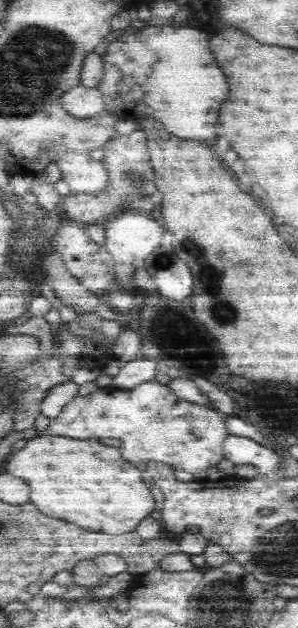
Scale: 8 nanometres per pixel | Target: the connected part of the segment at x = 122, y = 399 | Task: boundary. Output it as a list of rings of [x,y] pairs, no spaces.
[[[152,378],[150,381],[140,382],[129,390],[102,391],[101,388],[86,395],[76,396],[64,407],[56,419],[51,420],[46,433],[60,434],[76,439],[116,439],[120,441],[120,459],[138,467],[148,461],[166,463],[173,470],[180,469],[202,477],[210,467],[216,467],[217,462],[224,459],[223,443],[229,436],[226,416],[216,411],[212,404],[193,402],[180,397],[168,385],[162,385]]]

